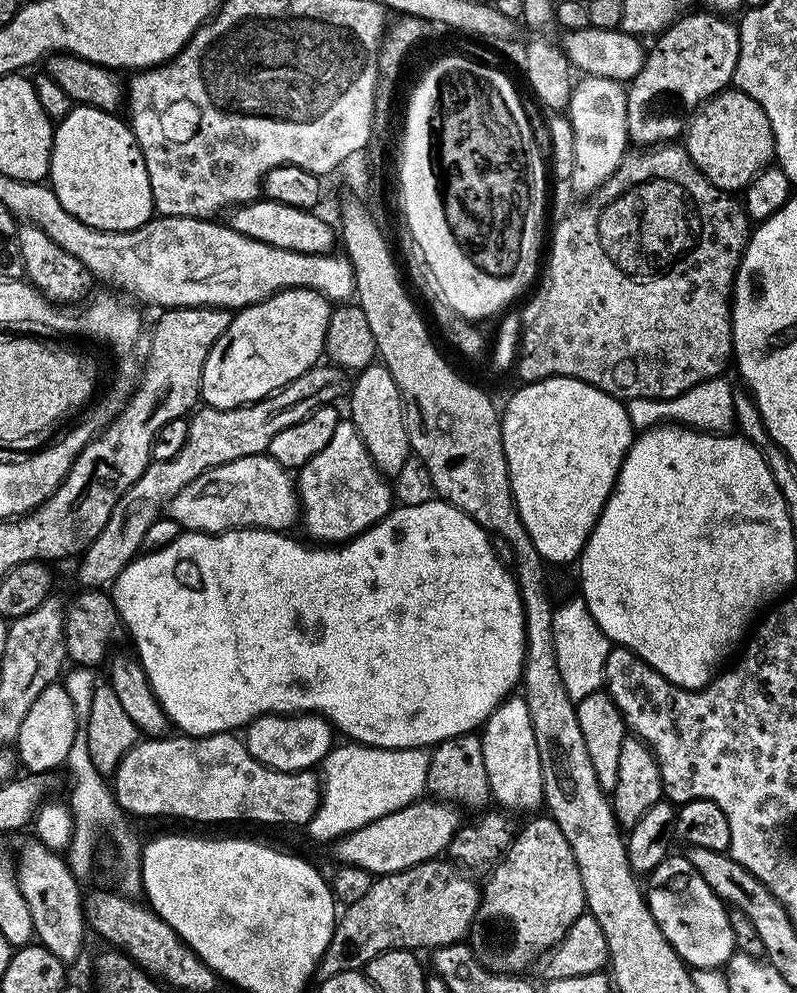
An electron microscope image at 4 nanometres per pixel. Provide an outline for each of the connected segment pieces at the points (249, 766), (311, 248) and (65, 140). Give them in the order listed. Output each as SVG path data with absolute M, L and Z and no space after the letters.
M219 732L209 736L172 735L140 738L122 757L111 786L115 803L125 813L133 817L193 816L196 820L240 820L243 816L256 820L259 816L268 816L272 824L307 826L320 808L322 783L321 777L315 771L274 770L255 760L243 739L230 732Z
M257 198L249 204L242 204L231 209L230 226L238 234L246 238L254 238L258 242L266 242L266 246L278 246L282 250L294 250L298 254L329 255L332 247L337 247L338 232L333 229L315 211L307 208L286 206L282 202L274 202Z
M73 106L55 125L50 187L74 218L98 230L129 232L154 216L150 174L131 127L119 115L97 108Z

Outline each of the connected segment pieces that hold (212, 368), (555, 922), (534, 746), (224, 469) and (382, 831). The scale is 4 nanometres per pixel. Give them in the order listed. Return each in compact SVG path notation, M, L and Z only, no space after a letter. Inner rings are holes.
M287 288L276 292L270 298L259 300L257 304L248 304L233 315L230 326L214 342L210 354L206 358L206 366L202 366L200 379L200 400L207 407L218 410L240 408L244 404L253 404L265 400L280 391L294 378L306 374L317 367L324 356L326 342L326 326L330 326L330 314L333 305L327 296L309 288Z
M536 814L529 820L532 821L525 828L523 825L517 831L510 850L487 873L476 921L472 923L470 947L481 966L492 972L523 973L528 963L529 967L554 947L586 912L582 874L578 874L578 862L574 862L574 850L570 850L566 834L547 814ZM511 916L512 941L507 944L496 935L507 926Z
M513 694L501 702L482 725L482 758L486 758L486 778L490 782L491 799L509 813L532 814L543 805L542 762L538 762L538 742L534 742L534 722L526 710L523 695Z
M267 454L238 458L222 466L214 466L194 482L186 482L166 505L166 516L189 532L230 532L233 528L265 528L268 532L284 532L300 516L294 476Z
M421 798L404 809L394 810L385 817L376 818L368 825L341 836L330 849L340 864L362 866L362 870L372 873L373 877L394 874L447 853L448 843L462 823L459 815L461 813L447 802Z

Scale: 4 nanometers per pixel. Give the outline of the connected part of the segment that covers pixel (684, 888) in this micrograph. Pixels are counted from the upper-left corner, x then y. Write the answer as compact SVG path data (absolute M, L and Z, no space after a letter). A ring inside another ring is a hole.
M672 854L653 870L650 880L652 880L652 889L647 889L646 892L648 909L654 914L662 934L666 934L670 946L674 946L674 950L684 959L689 969L723 969L732 957L732 953L737 951L736 942L728 921L728 908L714 894L714 890L710 890L706 882L702 882L702 874L698 874L698 870L694 870L694 866L690 866L690 862L683 855Z

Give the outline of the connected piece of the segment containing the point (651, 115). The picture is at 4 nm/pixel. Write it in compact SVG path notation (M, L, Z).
M696 11L681 15L655 37L656 45L647 49L642 70L627 85L626 122L633 145L663 146L675 141L692 113L733 83L740 53L739 27L719 12Z

